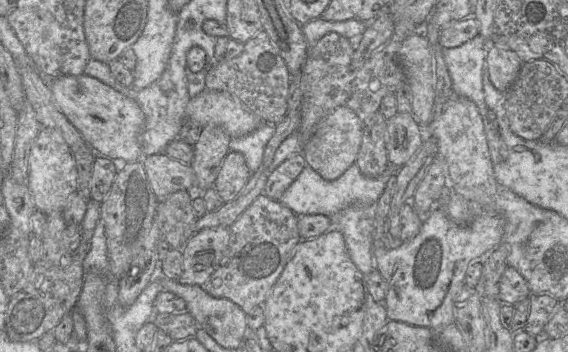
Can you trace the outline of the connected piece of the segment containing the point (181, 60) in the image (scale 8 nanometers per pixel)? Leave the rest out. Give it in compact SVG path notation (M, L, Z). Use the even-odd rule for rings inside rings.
M178 17L175 37L174 37L174 41L173 41L173 45L172 45L172 49L171 49L171 54L170 54L168 63L166 65L166 68L163 71L162 75L156 81L154 81L152 84L150 84L149 86L147 86L143 89L136 89L133 86L131 86L131 87L123 86L122 84L120 84L116 81L116 79L112 75L107 63L104 63L104 62L101 62L101 61L92 59L92 58L88 61L86 68L84 70L84 73L86 75L100 80L104 84L121 92L125 96L133 99L139 105L139 107L141 108L141 110L144 114L144 125L143 125L143 130L141 133L141 148L142 148L143 156L164 153L166 146L171 141L178 138L179 131L180 131L183 123L186 120L186 107L188 105L188 102L191 99L191 97L189 96L189 93L188 93L188 88L187 88L187 64L186 64L187 54L188 54L189 50L194 46L201 47L202 49L204 49L204 51L206 53L208 66L210 64L213 64L213 53L215 51L215 44L216 44L217 37L207 35L203 31L203 29L200 29L200 25L196 25L196 23L194 23L192 31L185 30L184 22L180 22L180 19L181 18Z

